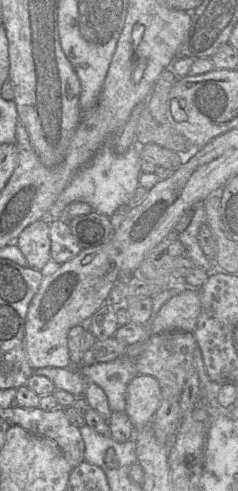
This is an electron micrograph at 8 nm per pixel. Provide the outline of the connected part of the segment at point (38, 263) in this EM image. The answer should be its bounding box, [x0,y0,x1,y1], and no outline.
[16,219,52,270]

